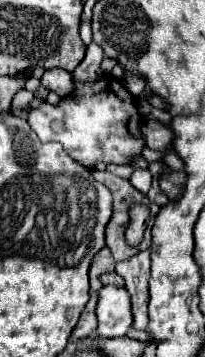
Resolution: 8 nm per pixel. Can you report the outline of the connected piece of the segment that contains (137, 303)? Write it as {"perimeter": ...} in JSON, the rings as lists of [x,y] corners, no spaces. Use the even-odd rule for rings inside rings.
{"perimeter":[[[141,251],[135,257],[117,263],[115,271],[123,277],[125,289],[131,293],[133,319],[135,319],[133,327],[143,331],[147,325],[147,303],[149,303],[147,281],[150,279],[151,272],[150,251]]]}

